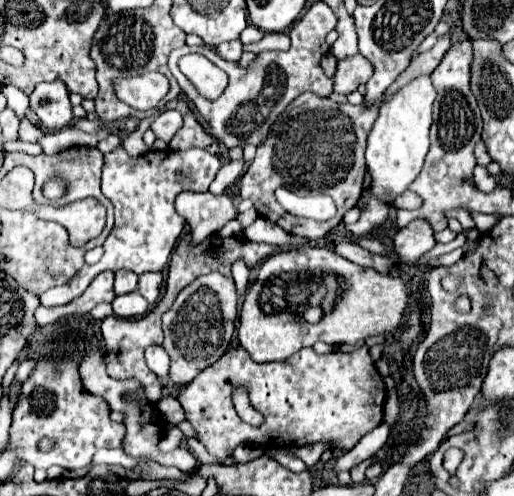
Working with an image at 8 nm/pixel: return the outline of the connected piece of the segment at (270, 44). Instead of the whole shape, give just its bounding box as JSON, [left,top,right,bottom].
[245,32,289,54]

